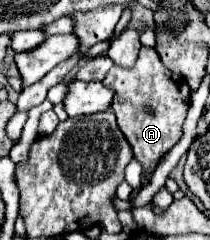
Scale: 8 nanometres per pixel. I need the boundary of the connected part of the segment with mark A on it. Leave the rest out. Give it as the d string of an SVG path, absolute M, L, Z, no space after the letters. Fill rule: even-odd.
M148 46L140 48L138 60L132 68L114 66L102 82L106 88L114 90L112 110L118 118L120 130L134 150L134 158L142 164L144 170L152 170L156 162L182 138L182 124L186 120L190 100L188 84L184 82L184 78L178 78L168 68L164 68L158 52ZM140 96L146 96L144 108L140 108ZM146 108L152 108L154 112L150 114L146 112Z

